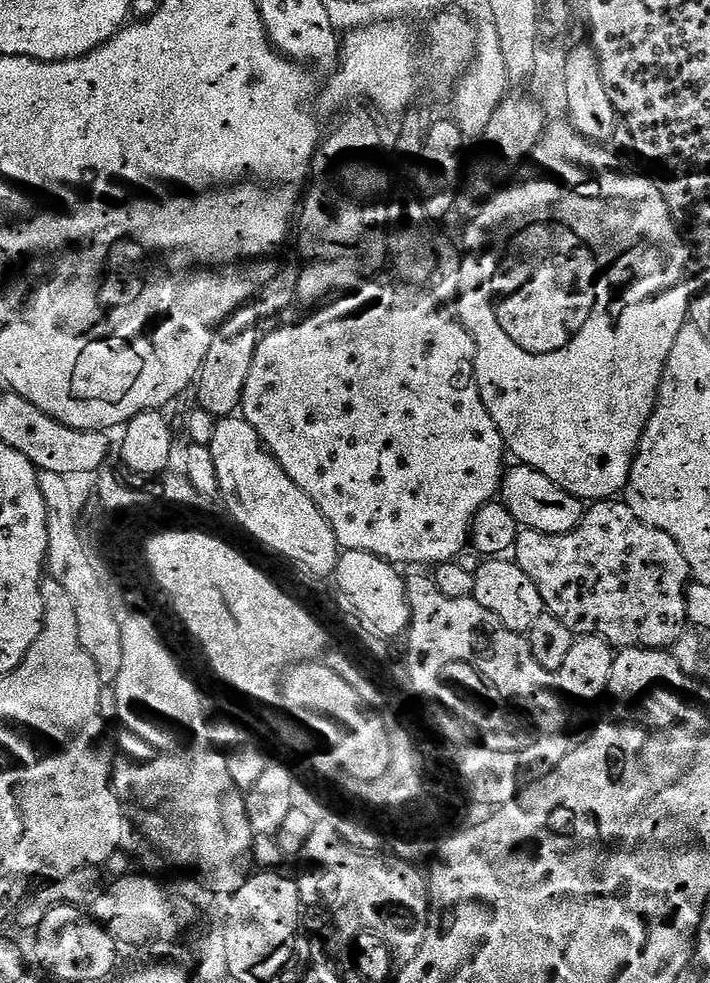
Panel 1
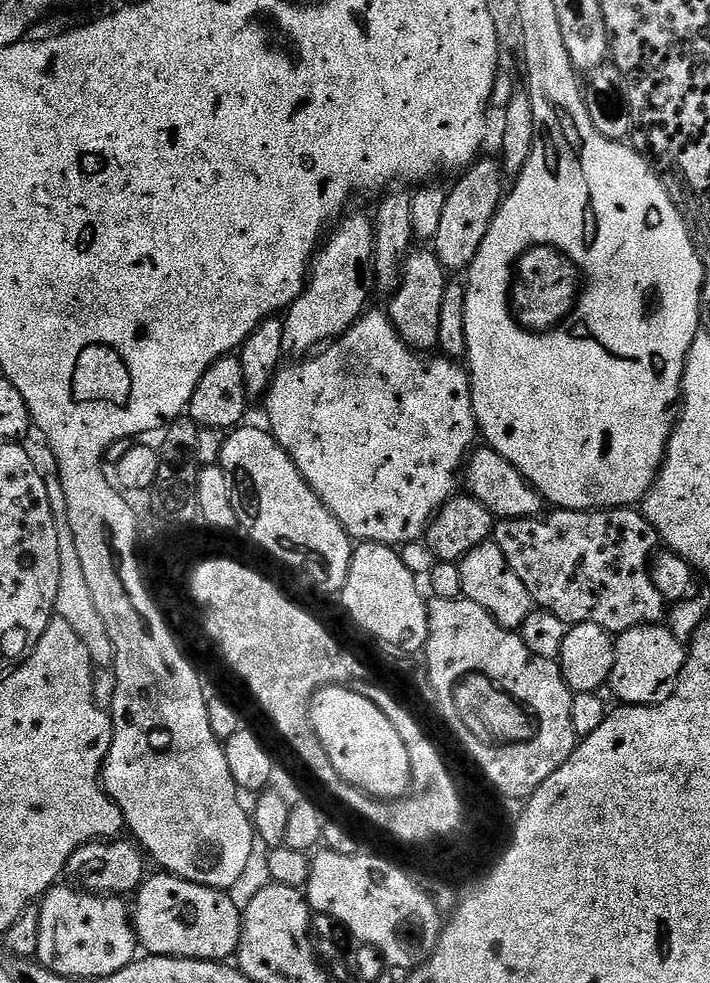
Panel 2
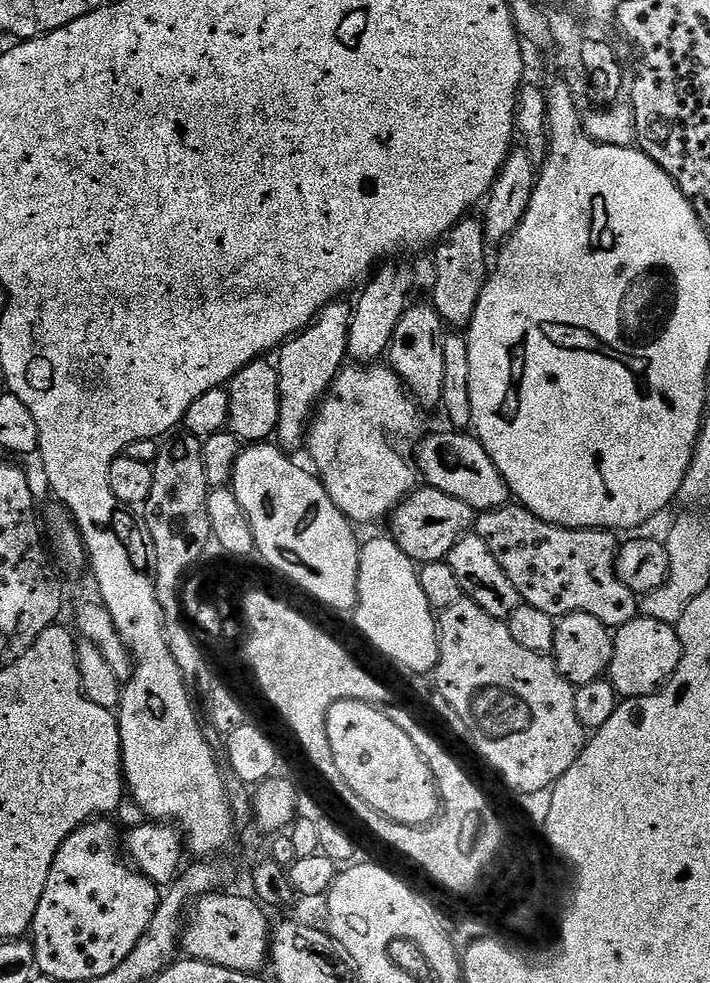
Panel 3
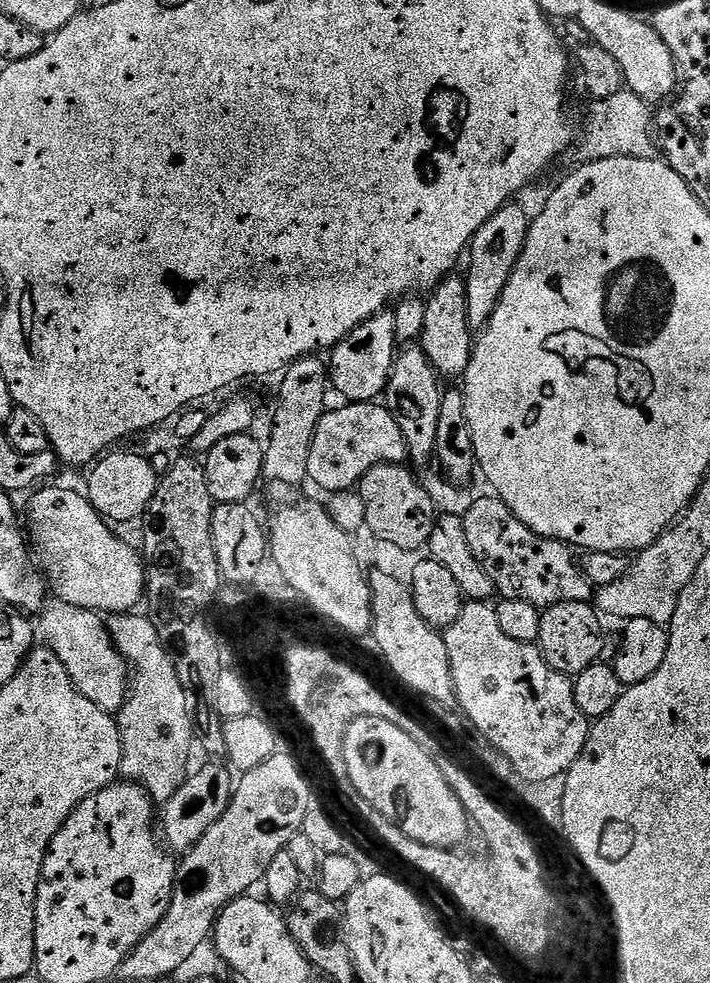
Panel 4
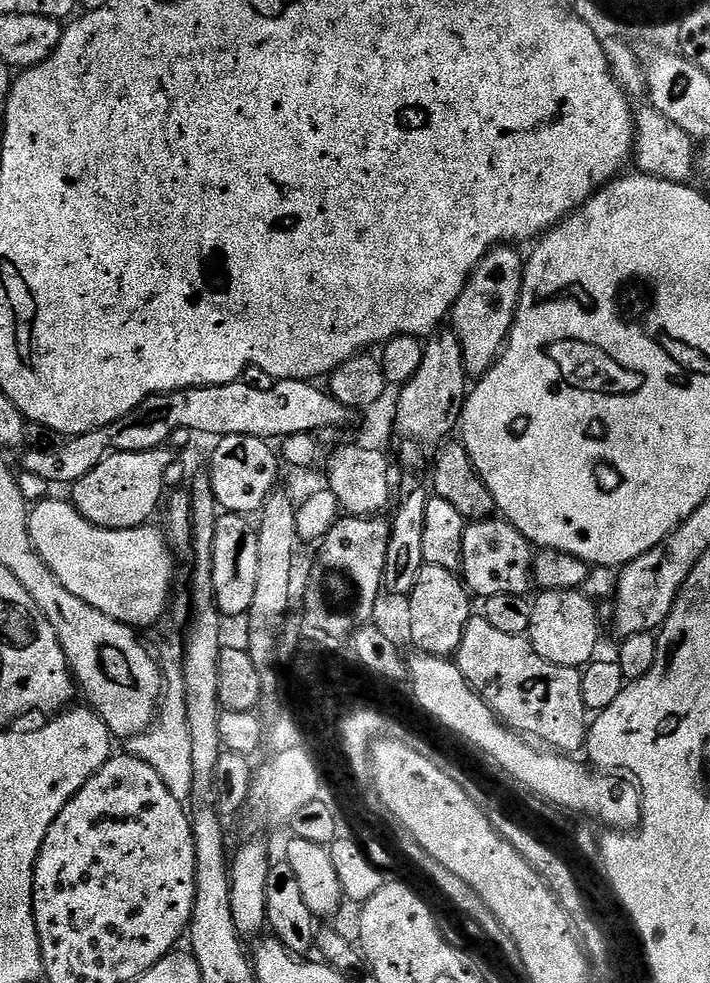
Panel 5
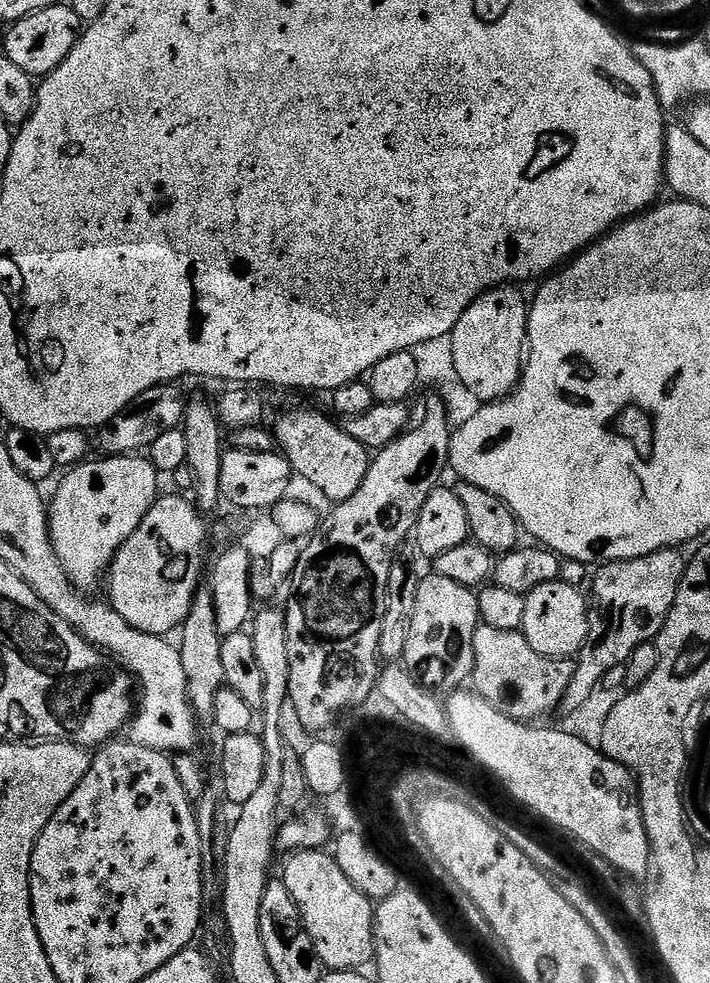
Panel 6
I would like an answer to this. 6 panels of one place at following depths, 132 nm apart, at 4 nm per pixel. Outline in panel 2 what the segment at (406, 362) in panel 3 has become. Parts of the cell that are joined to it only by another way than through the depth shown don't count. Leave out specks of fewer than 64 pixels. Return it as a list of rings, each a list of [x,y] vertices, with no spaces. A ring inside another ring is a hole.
[[[420,246],[404,257],[404,267],[400,284],[391,293],[392,305],[386,308],[388,319],[396,327],[396,333],[411,348],[421,354],[428,354],[438,345],[438,317],[442,311],[442,297],[446,294],[446,286],[450,282],[449,273],[442,266],[435,251]]]

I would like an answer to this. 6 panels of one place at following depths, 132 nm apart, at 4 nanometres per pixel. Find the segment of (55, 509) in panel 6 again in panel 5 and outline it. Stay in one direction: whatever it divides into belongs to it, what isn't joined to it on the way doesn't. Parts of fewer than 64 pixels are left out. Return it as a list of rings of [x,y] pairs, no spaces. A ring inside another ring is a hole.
[[[164,446],[145,452],[113,452],[111,456],[105,456],[98,466],[94,466],[86,478],[71,485],[72,505],[82,514],[82,518],[99,528],[122,530],[147,524],[153,519],[160,499],[161,504],[165,499],[166,466],[170,466],[175,459],[175,451]]]

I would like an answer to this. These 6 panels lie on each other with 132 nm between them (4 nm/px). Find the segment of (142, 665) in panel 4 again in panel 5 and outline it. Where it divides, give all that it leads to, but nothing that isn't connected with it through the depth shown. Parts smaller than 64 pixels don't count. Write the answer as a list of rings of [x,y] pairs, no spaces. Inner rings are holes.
[[[164,636],[154,647],[154,656],[162,673],[162,699],[152,725],[142,734],[127,741],[129,753],[158,770],[158,778],[166,782],[166,790],[182,802],[192,799],[194,790],[194,750],[190,742],[190,722],[186,718],[186,678],[184,677],[184,650],[170,637]]]

